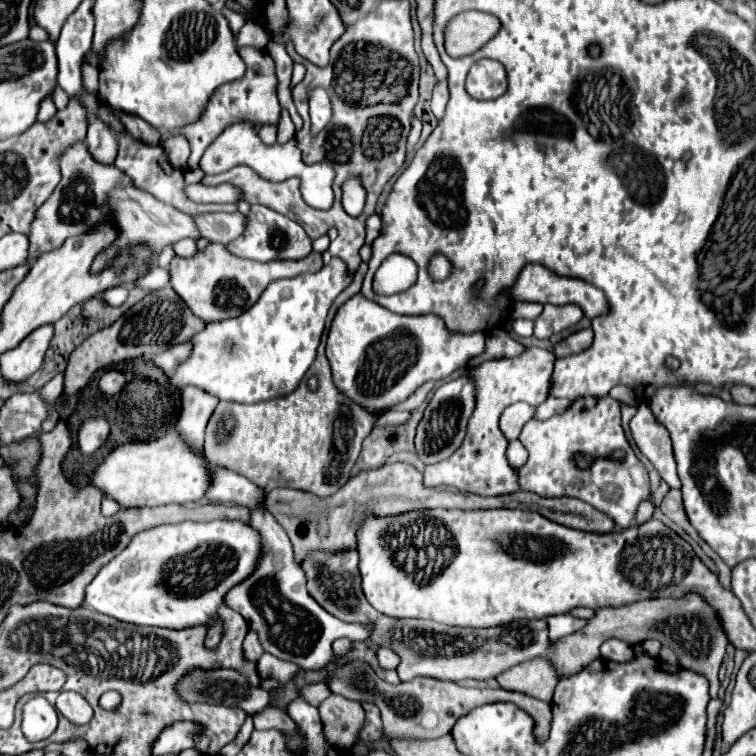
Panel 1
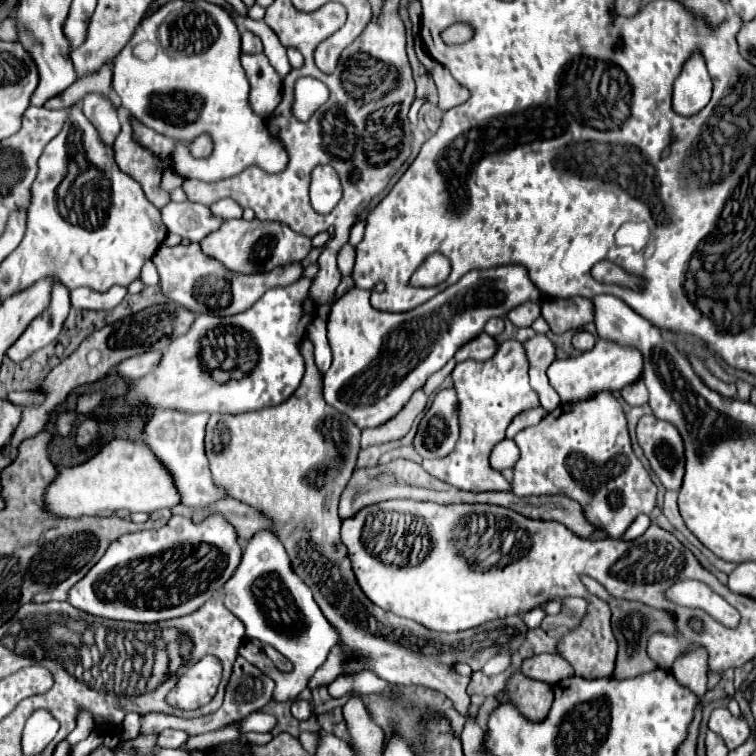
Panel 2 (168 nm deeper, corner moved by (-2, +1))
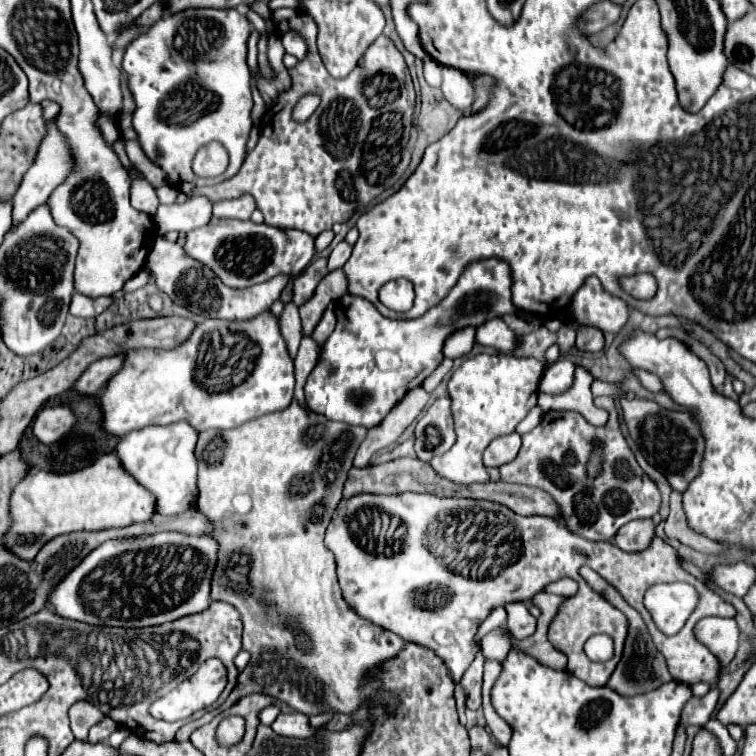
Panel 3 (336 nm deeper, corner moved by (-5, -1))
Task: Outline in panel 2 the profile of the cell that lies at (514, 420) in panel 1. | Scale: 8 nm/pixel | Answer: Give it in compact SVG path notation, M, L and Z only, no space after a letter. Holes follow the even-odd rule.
M533 407L529 411L523 411L521 415L517 415L517 419L513 419L513 423L509 423L507 427L507 437L513 439L519 431L523 431L525 427L531 427L531 425L537 425L543 417L545 417L545 409L543 407Z

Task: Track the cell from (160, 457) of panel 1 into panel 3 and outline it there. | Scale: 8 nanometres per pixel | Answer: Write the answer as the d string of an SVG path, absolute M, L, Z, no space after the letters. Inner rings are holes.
M114 453L100 457L90 467L74 473L30 471L10 495L12 525L4 533L4 549L16 553L24 561L32 561L36 553L52 537L74 531L102 531L148 521L156 511L156 501L132 475L128 475Z

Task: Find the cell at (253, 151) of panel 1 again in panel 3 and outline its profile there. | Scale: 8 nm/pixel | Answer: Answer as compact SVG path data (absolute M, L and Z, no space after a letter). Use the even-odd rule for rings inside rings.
M186 9L186 11L180 11L180 13L174 13L170 17L162 17L158 23L154 23L144 35L140 35L138 39L134 39L128 47L126 47L126 53L124 53L124 71L128 75L128 87L136 99L136 113L134 113L134 129L138 133L138 141L144 149L144 153L158 165L164 169L164 173L168 175L168 185L172 185L176 191L180 193L190 193L194 187L204 187L204 185L212 185L212 183L220 183L224 179L230 179L232 175L238 173L242 161L244 161L244 155L246 155L246 141L248 141L248 135L250 135L250 129L252 129L252 117L250 117L250 111L252 111L252 91L250 91L250 69L246 65L246 43L248 43L248 37L250 37L250 21L240 15L236 9ZM210 141L218 141L226 147L228 155L230 155L230 165L226 169L224 175L220 177L214 177L214 179L204 179L204 177L196 177L194 171L192 171L192 159L196 155L196 151L210 143Z

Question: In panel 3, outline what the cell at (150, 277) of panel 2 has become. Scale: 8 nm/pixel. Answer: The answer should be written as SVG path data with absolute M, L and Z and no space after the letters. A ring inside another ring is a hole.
M142 269L125 283L122 291L124 293L135 291L145 286L149 282L149 280L150 274L145 269Z

